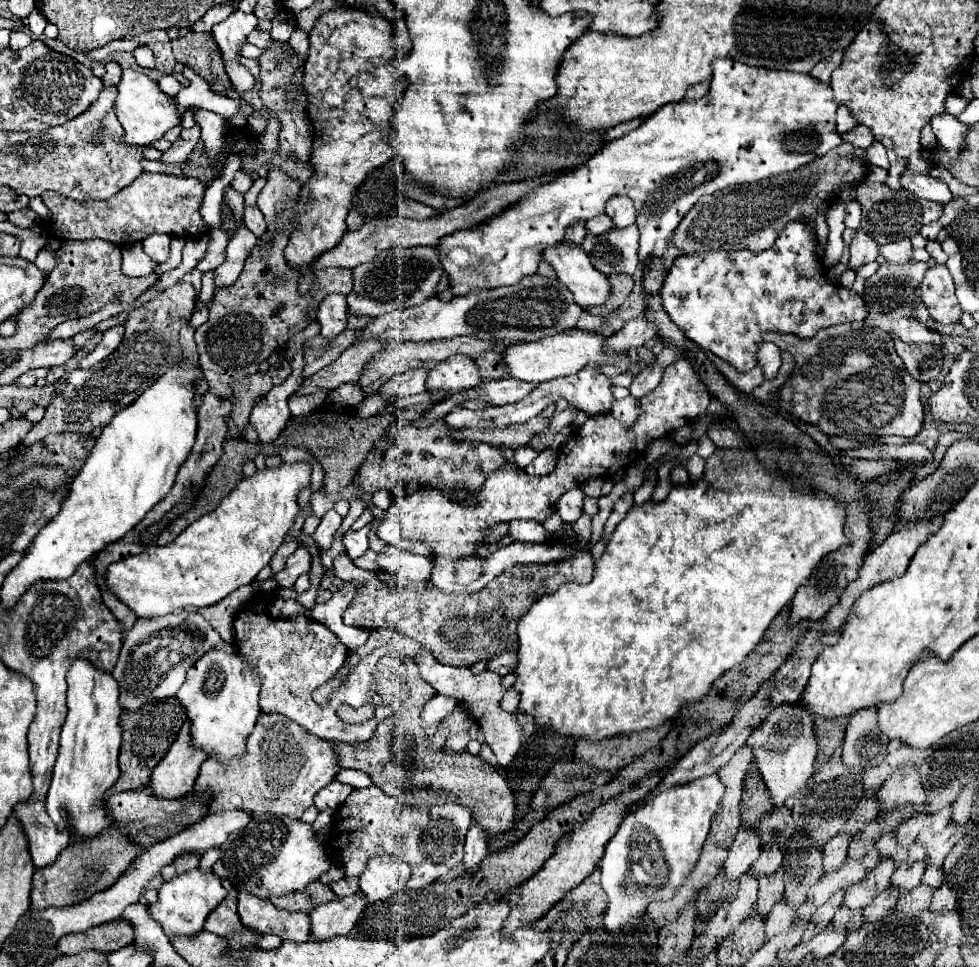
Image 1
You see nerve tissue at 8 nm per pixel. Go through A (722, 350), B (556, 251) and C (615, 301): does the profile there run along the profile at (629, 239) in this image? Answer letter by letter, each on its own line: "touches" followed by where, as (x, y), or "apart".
A: apart
B: touches (591, 262)
C: touches (618, 273)

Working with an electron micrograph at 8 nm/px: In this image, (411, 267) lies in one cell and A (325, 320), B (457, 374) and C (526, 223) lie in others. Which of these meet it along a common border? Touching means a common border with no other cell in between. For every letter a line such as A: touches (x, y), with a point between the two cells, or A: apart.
A: touches (346, 303)
B: apart
C: touches (439, 259)

